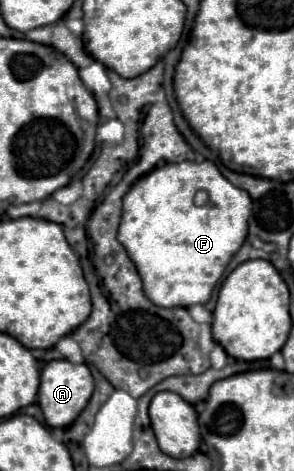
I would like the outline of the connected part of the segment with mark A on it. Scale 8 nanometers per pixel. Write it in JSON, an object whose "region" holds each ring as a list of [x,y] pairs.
{"region":[[[56,359],[44,365],[40,389],[38,389],[38,403],[42,407],[46,425],[50,427],[68,427],[86,407],[90,395],[94,391],[94,379],[86,365],[76,365],[68,359]]]}

